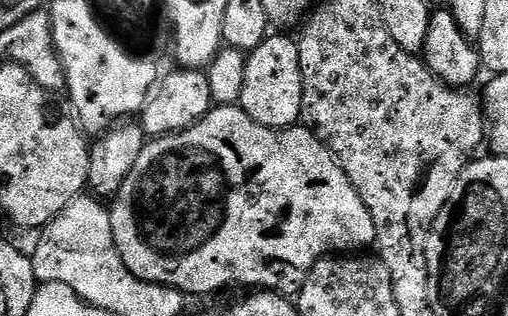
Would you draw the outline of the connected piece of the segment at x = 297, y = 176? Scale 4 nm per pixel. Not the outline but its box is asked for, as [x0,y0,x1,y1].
[109,105,377,297]

